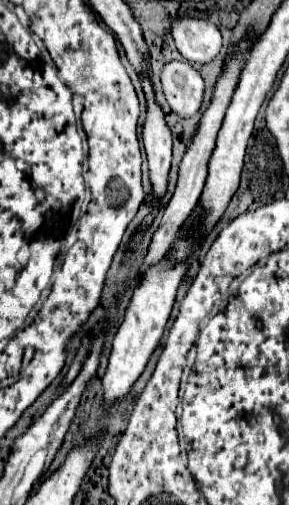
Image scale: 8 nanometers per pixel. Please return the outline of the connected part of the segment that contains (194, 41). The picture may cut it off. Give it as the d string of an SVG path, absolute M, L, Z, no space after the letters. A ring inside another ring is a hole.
M176 18L170 32L176 48L190 62L210 62L222 48L220 30L202 18Z

